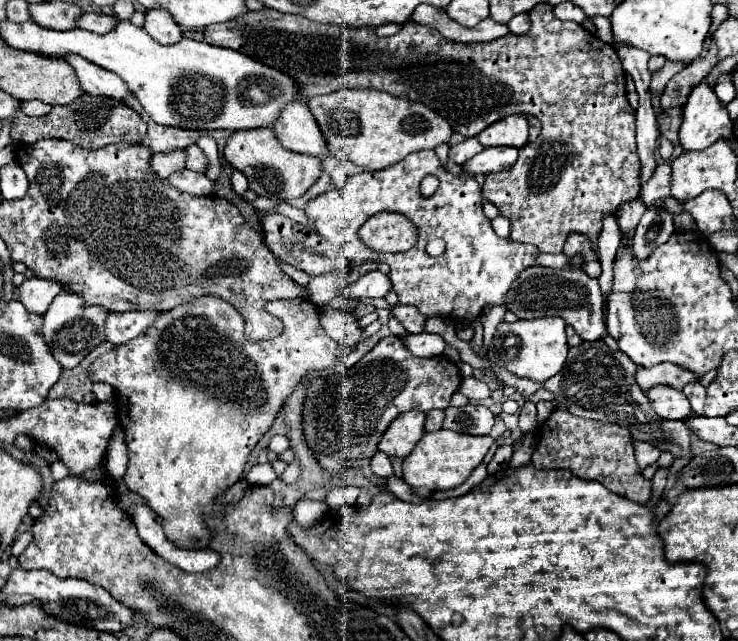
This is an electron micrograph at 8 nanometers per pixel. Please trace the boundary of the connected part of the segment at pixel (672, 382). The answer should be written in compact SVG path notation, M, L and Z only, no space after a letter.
M659 363L655 367L641 367L639 375L635 377L643 391L649 391L653 385L669 385L675 389L683 389L687 383L695 383L701 377L689 369L683 369L675 363Z

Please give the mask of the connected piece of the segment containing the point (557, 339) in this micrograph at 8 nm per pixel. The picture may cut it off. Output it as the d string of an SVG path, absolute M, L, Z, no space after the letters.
M539 317L539 319L517 319L515 323L501 323L489 345L491 363L507 369L517 377L531 379L535 383L545 383L549 377L557 375L567 361L567 335L565 321L559 317Z

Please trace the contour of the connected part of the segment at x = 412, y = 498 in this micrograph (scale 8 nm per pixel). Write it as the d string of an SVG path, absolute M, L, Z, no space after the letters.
M395 475L386 479L386 486L397 498L407 501L413 504L420 504L425 499L417 496L412 488L407 485L402 478L398 478Z

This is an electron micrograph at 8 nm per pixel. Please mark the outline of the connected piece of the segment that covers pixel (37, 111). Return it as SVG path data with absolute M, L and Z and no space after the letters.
M25 101L21 109L23 109L27 115L37 115L37 117L41 117L41 115L47 115L47 113L51 111L51 105L47 105L47 103L43 103L43 101Z

